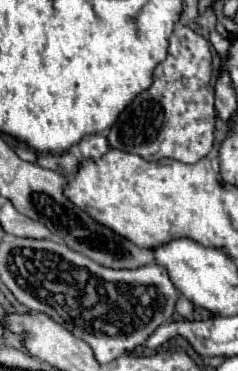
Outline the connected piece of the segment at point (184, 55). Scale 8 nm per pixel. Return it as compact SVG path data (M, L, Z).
M176 24L168 56L154 70L154 82L124 108L108 132L110 148L138 154L146 160L174 158L194 164L208 156L214 144L214 88L212 88L212 54L208 42L192 28Z

